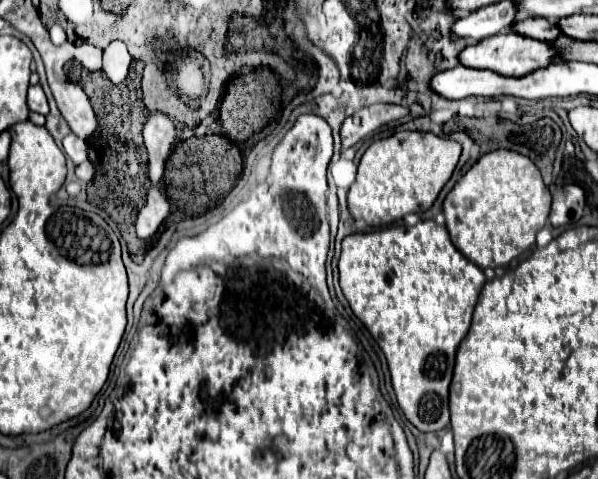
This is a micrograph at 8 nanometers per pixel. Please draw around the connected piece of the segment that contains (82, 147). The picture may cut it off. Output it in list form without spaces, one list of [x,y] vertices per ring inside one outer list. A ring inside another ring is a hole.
[[[69,133],[65,139],[63,139],[63,151],[65,151],[65,155],[75,163],[75,165],[79,165],[79,163],[83,163],[85,159],[87,159],[87,143],[85,141],[81,141],[77,135],[73,135],[73,133]]]

